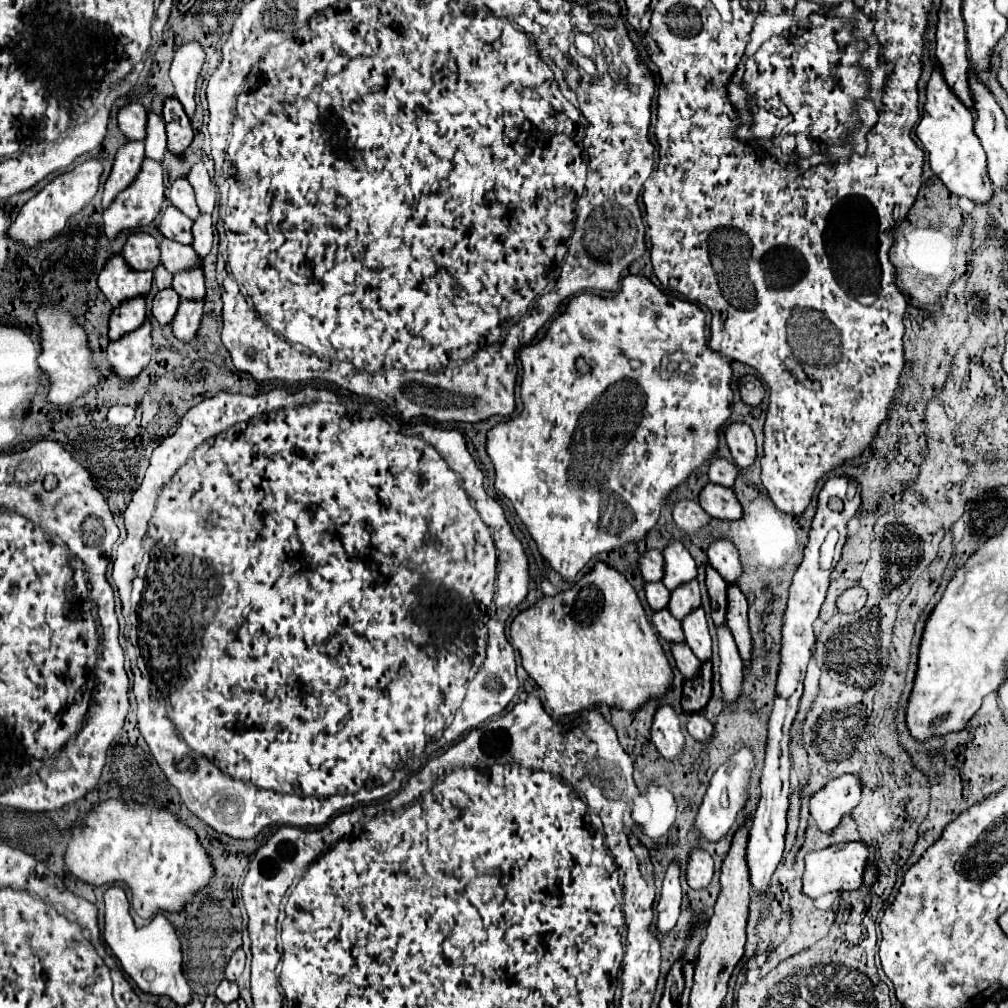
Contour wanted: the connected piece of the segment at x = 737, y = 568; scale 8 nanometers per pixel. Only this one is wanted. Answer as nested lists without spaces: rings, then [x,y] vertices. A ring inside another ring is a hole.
[[[715,538],[709,548],[707,556],[711,566],[723,576],[725,582],[737,582],[741,576],[741,562],[739,562],[739,552],[735,544],[727,538]]]

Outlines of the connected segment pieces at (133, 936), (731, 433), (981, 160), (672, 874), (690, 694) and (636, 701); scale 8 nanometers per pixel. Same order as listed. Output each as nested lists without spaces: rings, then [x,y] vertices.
[[[111,886],[105,890],[105,940],[121,962],[125,974],[143,990],[155,996],[169,996],[179,1006],[191,1000],[191,988],[181,970],[181,944],[175,926],[165,916],[155,916],[147,926],[135,926],[129,912],[129,900],[123,888]]]
[[[729,422],[725,428],[725,442],[737,466],[747,468],[755,460],[755,436],[745,422]]]
[[[935,64],[929,84],[927,84],[927,102],[923,120],[917,126],[917,138],[923,142],[923,148],[929,154],[931,170],[941,178],[949,192],[957,196],[967,196],[975,202],[987,202],[991,198],[991,180],[987,176],[987,160],[981,140],[973,132],[973,112],[951,92],[949,84],[941,74],[939,64]]]
[[[673,860],[673,864],[669,866],[665,880],[663,880],[663,888],[661,888],[661,898],[657,902],[657,930],[667,934],[677,918],[679,918],[679,906],[681,906],[681,884],[679,884],[679,864],[677,860]]]
[[[711,662],[701,664],[699,676],[695,680],[685,680],[683,684],[683,700],[681,706],[685,712],[699,712],[711,698]]]
[[[597,562],[589,574],[551,598],[543,596],[533,606],[521,610],[511,624],[511,644],[521,654],[527,674],[543,688],[549,708],[557,716],[593,708],[593,704],[635,710],[651,696],[663,696],[673,680],[671,666],[663,654],[653,626],[627,578],[605,562]]]

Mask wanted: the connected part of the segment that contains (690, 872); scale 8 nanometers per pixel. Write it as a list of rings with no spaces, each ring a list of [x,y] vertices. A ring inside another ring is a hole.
[[[691,850],[685,880],[693,890],[707,888],[713,878],[713,858],[707,850]]]

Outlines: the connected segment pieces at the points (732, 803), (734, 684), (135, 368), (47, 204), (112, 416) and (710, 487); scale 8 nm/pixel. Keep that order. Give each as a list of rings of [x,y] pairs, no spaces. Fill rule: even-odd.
[[[743,748],[739,752],[735,752],[711,778],[711,786],[707,788],[707,794],[703,798],[703,804],[699,808],[699,814],[697,814],[697,820],[695,820],[695,826],[699,832],[703,832],[703,836],[711,842],[717,842],[721,840],[729,828],[735,824],[735,818],[737,818],[737,812],[745,806],[747,802],[747,782],[749,782],[749,774],[751,774],[751,768],[753,768],[753,756],[751,756],[751,750],[749,748]]]
[[[723,624],[717,626],[717,640],[719,640],[719,672],[721,672],[721,688],[723,688],[723,702],[731,704],[737,700],[741,692],[741,680],[743,680],[743,662],[737,650],[737,644],[731,636],[731,630]]]
[[[149,316],[145,318],[145,324],[135,328],[135,332],[129,332],[127,336],[121,336],[119,340],[111,342],[107,350],[107,358],[121,378],[137,376],[149,364],[151,356],[153,340]]]
[[[87,160],[83,164],[77,164],[73,170],[55,176],[39,194],[35,194],[21,208],[17,220],[9,228],[9,236],[13,240],[21,242],[23,246],[37,246],[37,244],[41,244],[41,242],[51,240],[53,236],[57,236],[65,228],[67,218],[73,212],[79,212],[95,196],[95,192],[99,188],[101,170],[103,170],[103,166],[101,166],[99,160]]]
[[[115,404],[109,408],[107,412],[107,420],[115,426],[125,426],[129,424],[131,420],[135,418],[135,410],[131,406],[125,406],[125,404]]]
[[[707,482],[703,486],[701,494],[699,494],[699,504],[713,518],[737,520],[737,518],[743,516],[743,510],[741,510],[733,490],[731,488],[723,488],[721,484]]]

